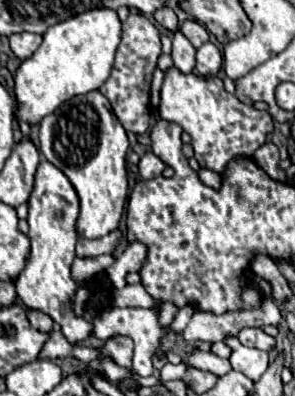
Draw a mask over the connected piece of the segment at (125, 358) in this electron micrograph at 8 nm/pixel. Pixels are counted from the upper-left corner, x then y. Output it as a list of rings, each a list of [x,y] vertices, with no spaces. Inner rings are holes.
[[[113,336],[107,340],[107,344],[101,348],[103,356],[111,358],[119,366],[131,368],[131,356],[133,356],[133,342],[123,336]]]

